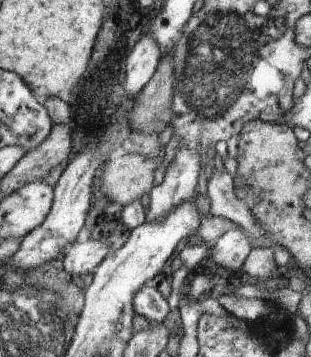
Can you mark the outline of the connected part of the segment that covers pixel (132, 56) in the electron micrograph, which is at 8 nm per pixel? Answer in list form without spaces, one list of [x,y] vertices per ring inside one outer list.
[[[147,34],[131,49],[127,57],[125,75],[125,99],[137,99],[153,79],[161,65],[163,53],[157,41]]]

